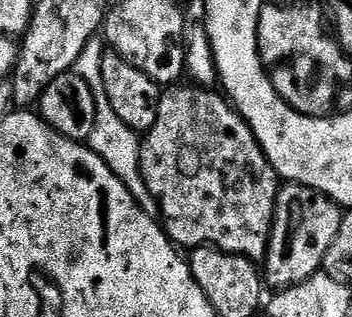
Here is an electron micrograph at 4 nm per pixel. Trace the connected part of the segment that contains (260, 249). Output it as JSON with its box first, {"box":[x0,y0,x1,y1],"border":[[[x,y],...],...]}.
{"box":[141,85,277,262],"border":[[[184,85],[162,92],[155,127],[141,143],[141,178],[159,203],[163,228],[182,250],[212,245],[264,262],[277,206],[277,172],[249,124],[220,92]]]}

